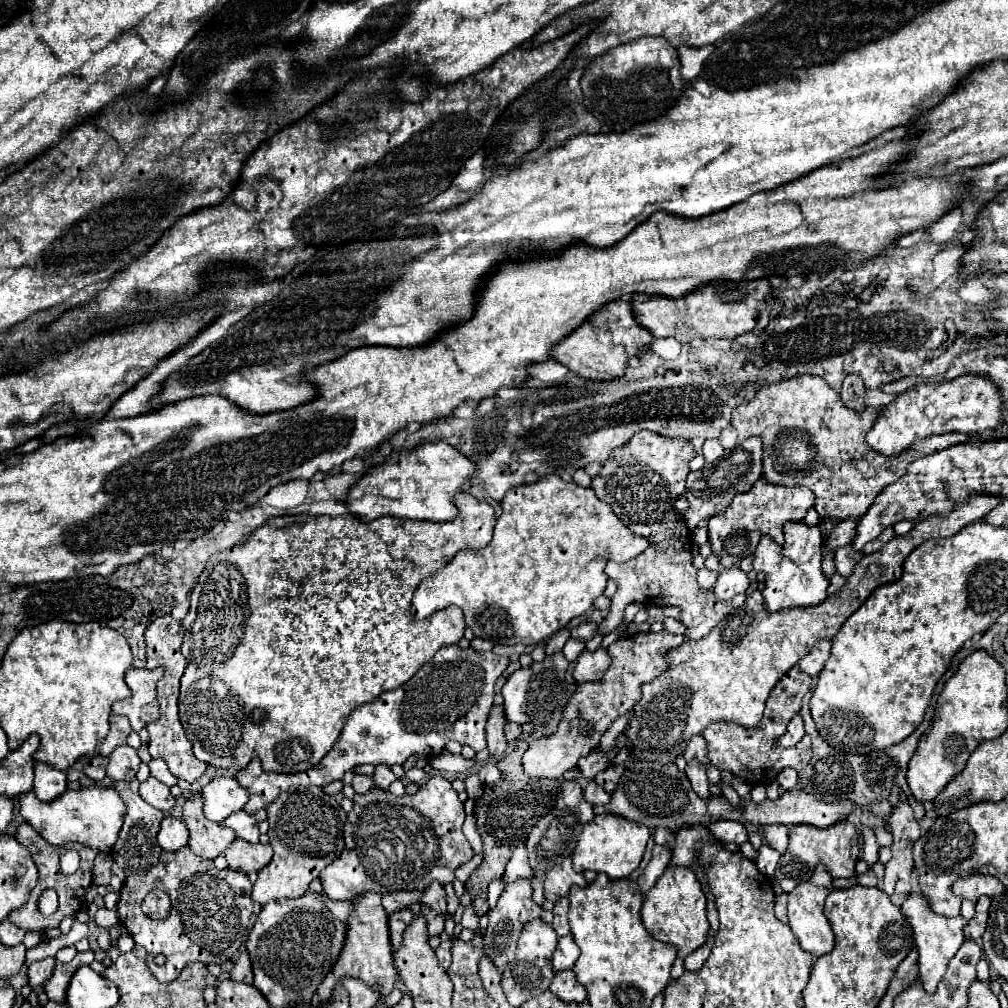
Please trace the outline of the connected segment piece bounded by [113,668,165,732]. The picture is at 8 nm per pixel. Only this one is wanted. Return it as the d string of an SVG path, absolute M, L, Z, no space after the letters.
M129 668L125 674L125 682L131 688L131 698L119 700L113 704L115 714L123 714L129 718L135 732L141 732L151 720L159 718L159 704L155 698L155 684L163 676L163 668L147 670L147 668Z

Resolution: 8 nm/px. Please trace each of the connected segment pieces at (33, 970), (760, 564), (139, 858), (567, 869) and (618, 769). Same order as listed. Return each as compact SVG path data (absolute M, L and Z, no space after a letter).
M45 958L41 962L35 962L29 966L29 986L35 990L39 986L43 986L49 976L53 974L53 968L55 968L55 958Z
M787 522L783 526L785 544L775 544L769 536L761 536L761 542L755 552L753 570L765 574L765 588L763 588L763 600L767 612L779 612L783 608L793 606L817 606L827 598L827 586L821 572L821 532L817 526L807 526L803 522Z
M131 780L131 782L117 782L113 786L117 790L117 794L121 796L121 800L125 800L127 806L127 814L125 814L125 822L123 828L119 832L119 838L111 850L111 858L125 870L127 876L131 874L145 874L149 872L161 854L161 846L157 844L155 836L159 830L161 820L165 818L165 814L161 810L155 810L153 806L149 806L141 796L139 796L139 780Z
M565 858L559 866L553 866L547 872L547 878L545 878L545 898L551 900L551 902L557 902L559 898L569 894L569 888L573 884L587 886L583 874L579 874L579 872L575 872L571 868L571 858Z
M609 766L605 772L595 776L595 782L601 788L605 788L605 792L615 792L621 776L623 776L623 766Z

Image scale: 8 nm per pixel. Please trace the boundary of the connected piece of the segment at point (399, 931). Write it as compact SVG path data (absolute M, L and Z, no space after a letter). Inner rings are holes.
M401 910L401 912L395 912L389 916L389 932L391 932L391 944L393 948L397 950L401 946L401 940L403 940L403 932L405 928L411 924L413 920L413 912L411 910Z

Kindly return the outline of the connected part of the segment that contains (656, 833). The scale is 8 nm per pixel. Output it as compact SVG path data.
M657 828L657 830L653 830L653 838L655 838L655 844L667 846L671 850L675 846L675 834L669 832L669 828Z

